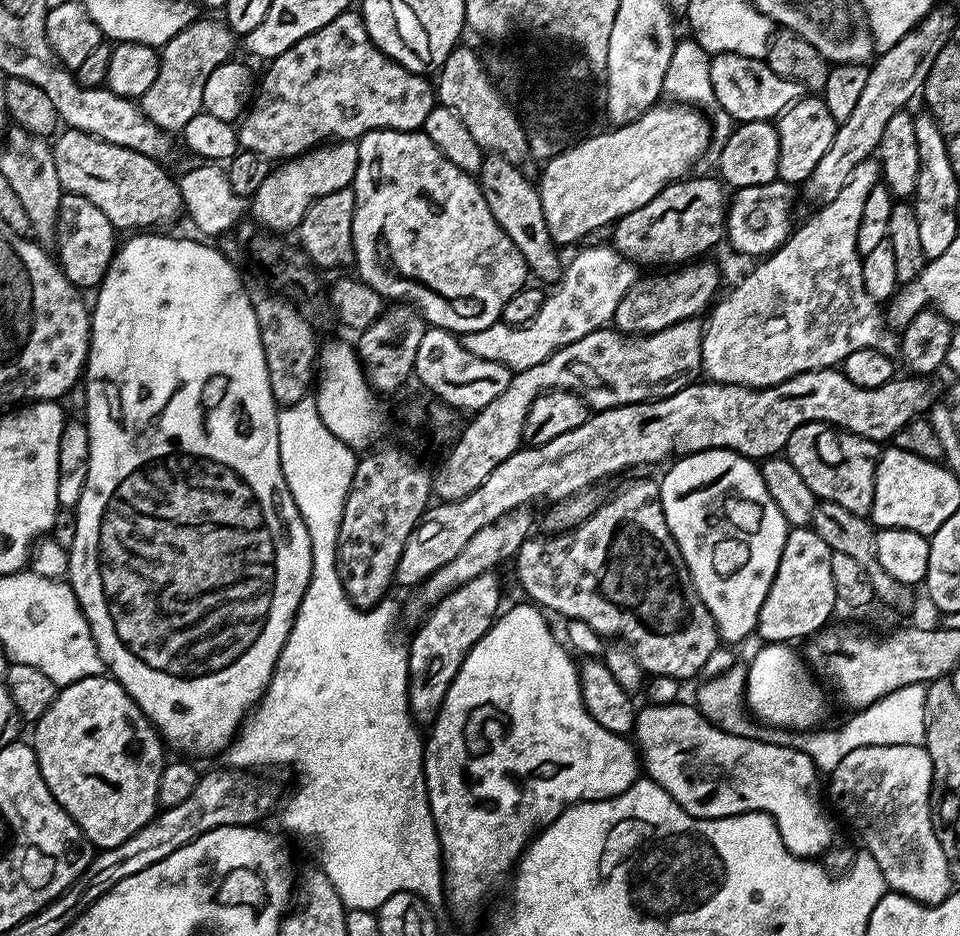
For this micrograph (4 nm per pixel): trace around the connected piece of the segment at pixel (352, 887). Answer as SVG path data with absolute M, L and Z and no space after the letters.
M306 395L298 402L285 404L277 411L278 442L280 443L280 465L286 478L286 486L290 486L290 494L300 511L302 522L306 522L306 530L310 534L310 550L312 551L312 573L306 594L296 611L290 634L280 651L276 669L268 689L260 699L260 703L248 713L231 744L226 749L227 767L232 770L256 770L252 768L272 768L275 764L289 764L300 775L296 784L296 793L288 800L284 808L284 824L292 832L312 840L314 847L320 851L319 867L330 878L334 890L342 898L345 909L379 910L382 902L399 892L412 892L421 896L429 906L445 899L444 894L444 857L440 855L440 839L436 836L436 824L432 820L432 811L428 805L428 785L424 782L424 746L421 729L412 718L408 705L408 650L405 641L392 640L391 632L396 628L396 604L392 598L385 598L375 608L358 608L346 594L336 569L336 547L338 546L338 530L342 522L342 510L346 506L346 498L350 490L350 482L356 473L358 456L346 442L340 441L326 428L316 409L316 401L311 395Z

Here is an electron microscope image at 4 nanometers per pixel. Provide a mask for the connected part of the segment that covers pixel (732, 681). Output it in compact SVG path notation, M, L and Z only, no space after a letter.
M743 662L732 663L724 672L702 683L697 692L696 707L701 714L712 724L727 733L739 737L755 737L770 742L772 745L791 746L802 749L815 763L817 771L831 774L842 762L846 755L862 746L918 746L925 744L926 734L926 687L924 684L902 686L882 698L878 698L869 707L855 711L842 726L834 730L810 730L804 733L794 732L786 728L770 728L757 726L757 723L746 711L746 693L748 681L748 664Z

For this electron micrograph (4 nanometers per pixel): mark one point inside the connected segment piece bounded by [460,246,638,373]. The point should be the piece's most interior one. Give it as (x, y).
(585, 298)

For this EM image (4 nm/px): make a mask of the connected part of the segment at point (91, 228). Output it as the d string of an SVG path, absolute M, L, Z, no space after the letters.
M64 195L58 210L54 252L56 248L55 255L60 269L74 287L81 290L95 289L104 280L118 247L116 236L118 232L113 228L110 218L106 218L106 214L102 214L102 210L94 206L94 202L81 196Z

